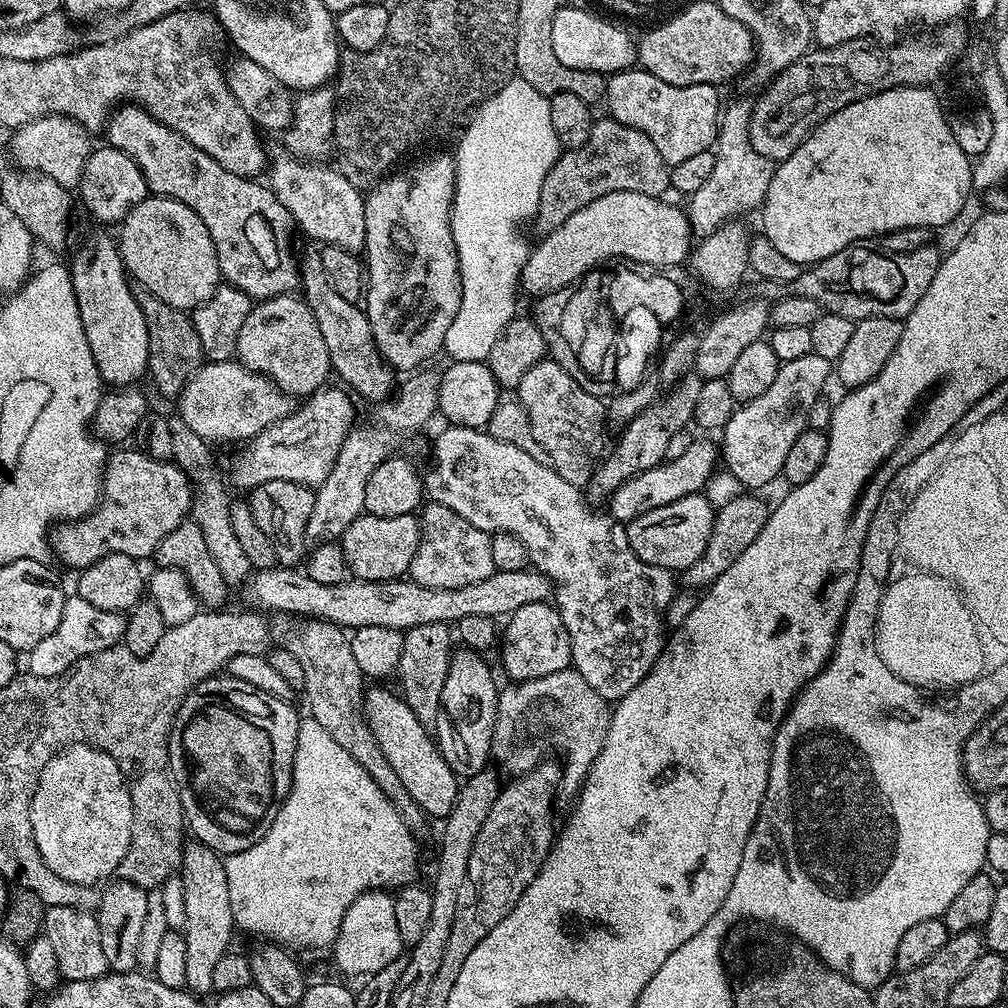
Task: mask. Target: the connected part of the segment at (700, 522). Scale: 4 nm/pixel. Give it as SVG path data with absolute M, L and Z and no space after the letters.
M703 494L678 498L678 502L670 502L670 506L658 506L658 510L627 521L630 546L650 566L662 566L667 572L682 574L702 558L714 530L716 514L717 509Z

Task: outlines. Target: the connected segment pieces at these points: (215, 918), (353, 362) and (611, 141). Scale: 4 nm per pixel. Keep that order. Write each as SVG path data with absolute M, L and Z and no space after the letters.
M192 838L184 845L184 857L178 875L184 880L185 886L186 922L182 935L186 942L186 988L193 994L211 993L214 989L215 966L233 947L232 928L237 927L234 914L230 910L230 886L226 886L224 860L221 853Z
M313 250L313 252L306 253L304 257L301 255L298 267L302 298L312 307L312 313L318 322L318 330L322 330L322 338L326 338L326 350L330 354L332 372L340 375L345 380L343 383L357 397L360 395L364 400L381 402L391 397L394 392L394 384L392 388L394 369L381 356L374 342L367 311L359 303L342 298L342 294L334 290L322 266L319 251Z
M611 118L603 119L593 123L590 138L581 148L561 151L550 174L546 174L534 217L534 225L540 234L550 233L562 226L570 214L582 210L582 206L594 202L594 198L602 198L602 194L637 192L660 198L670 187L670 166L662 154L658 154L658 146L654 146L654 142L650 142L642 130L634 130Z

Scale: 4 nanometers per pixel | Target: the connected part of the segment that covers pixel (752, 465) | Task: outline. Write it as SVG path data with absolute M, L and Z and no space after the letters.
M813 352L806 354L806 358L794 358L794 362L783 362L774 377L774 386L758 394L758 398L743 401L735 409L722 429L722 464L745 489L760 490L756 488L766 487L783 473L786 453L794 446L798 434L808 427L810 406L825 395L824 387L833 372L830 361Z

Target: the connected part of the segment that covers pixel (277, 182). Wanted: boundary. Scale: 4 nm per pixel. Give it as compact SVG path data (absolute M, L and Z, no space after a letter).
M280 154L275 160L276 157L270 164L270 187L278 202L286 206L295 227L299 231L301 228L310 239L321 240L321 245L363 253L366 242L365 193L337 172L335 167L323 168L323 163L305 162L287 154Z

